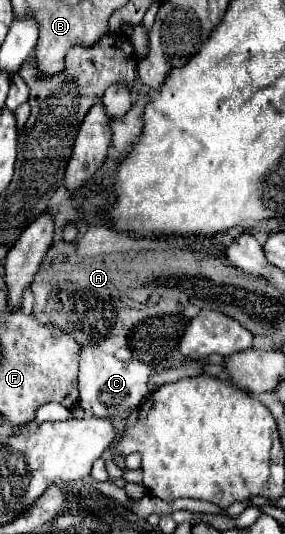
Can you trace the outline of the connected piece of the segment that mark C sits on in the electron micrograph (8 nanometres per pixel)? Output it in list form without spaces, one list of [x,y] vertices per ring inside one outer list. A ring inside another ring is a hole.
[[[85,344],[79,352],[79,404],[83,410],[99,418],[117,418],[139,408],[149,396],[147,378],[155,372],[155,366],[141,362],[121,362],[111,354],[99,350],[99,346]]]

